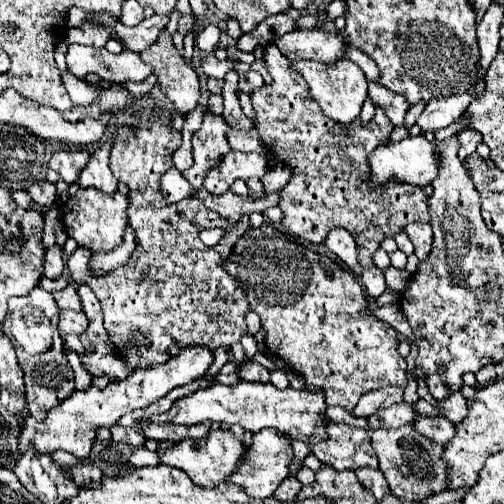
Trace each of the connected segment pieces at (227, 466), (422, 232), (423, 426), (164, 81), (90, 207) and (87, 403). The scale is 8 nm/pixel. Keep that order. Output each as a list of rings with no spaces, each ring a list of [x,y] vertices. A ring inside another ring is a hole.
[[[211,429],[211,433],[205,439],[199,439],[199,441],[185,439],[181,443],[169,447],[165,453],[159,453],[159,463],[183,469],[201,487],[215,487],[215,485],[227,481],[227,477],[233,473],[237,461],[243,459],[243,453],[245,453],[245,447],[241,445],[241,441],[237,441],[233,437],[231,431]]]
[[[411,223],[405,227],[405,233],[409,235],[419,261],[427,259],[427,255],[431,253],[431,241],[433,241],[431,225],[429,223]]]
[[[419,415],[419,419],[413,423],[413,427],[415,427],[415,431],[419,431],[421,435],[429,437],[431,441],[435,441],[439,445],[445,445],[455,435],[455,427],[449,421],[433,419],[433,417],[421,417]]]
[[[167,31],[159,35],[159,41],[155,45],[139,53],[139,57],[153,67],[153,73],[157,75],[157,85],[171,99],[177,113],[185,117],[197,107],[201,95],[199,77],[191,67],[187,67]]]
[[[77,189],[63,205],[61,205],[63,225],[67,235],[73,237],[81,247],[91,249],[93,253],[113,251],[121,241],[127,225],[127,197],[121,193],[103,193],[99,189]]]
[[[183,349],[183,353],[167,361],[167,365],[159,365],[155,369],[137,369],[127,379],[113,381],[105,389],[97,389],[95,385],[91,385],[85,391],[75,391],[71,397],[67,397],[67,401],[51,409],[43,421],[35,421],[31,415],[27,419],[19,417],[21,431],[19,431],[17,453],[23,455],[33,447],[35,453],[39,455],[61,449],[79,459],[89,457],[93,439],[97,437],[97,429],[101,427],[111,429],[125,413],[131,413],[135,409],[145,409],[157,399],[165,397],[175,387],[201,379],[211,363],[213,363],[213,353],[207,353],[207,349]]]

